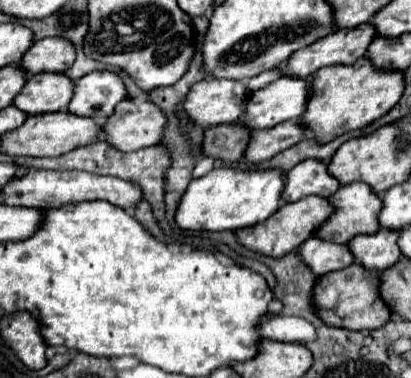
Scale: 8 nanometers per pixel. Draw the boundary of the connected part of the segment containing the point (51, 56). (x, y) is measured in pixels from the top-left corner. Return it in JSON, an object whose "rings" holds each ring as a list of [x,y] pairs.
{"rings":[[[44,38],[36,40],[30,50],[22,56],[20,68],[28,74],[40,74],[40,72],[66,72],[76,58],[76,52],[72,44],[64,38]]]}

